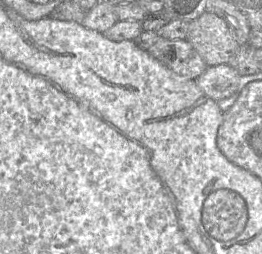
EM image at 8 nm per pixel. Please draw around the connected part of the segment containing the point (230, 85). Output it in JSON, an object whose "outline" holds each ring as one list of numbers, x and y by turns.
{"outline":[[229,64,209,66,195,79,199,88,214,101,233,95,241,75]]}

